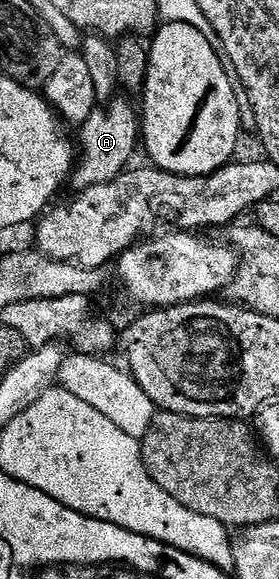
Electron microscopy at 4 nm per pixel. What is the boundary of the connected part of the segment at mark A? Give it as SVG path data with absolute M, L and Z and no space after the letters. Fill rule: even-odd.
M119 96L114 99L106 108L95 107L94 111L84 125L79 127L78 134L78 155L74 169L68 179L73 191L87 190L96 187L97 184L106 184L114 180L129 167L128 163L133 154L134 148L140 142L140 120L137 111L134 110L129 99Z

